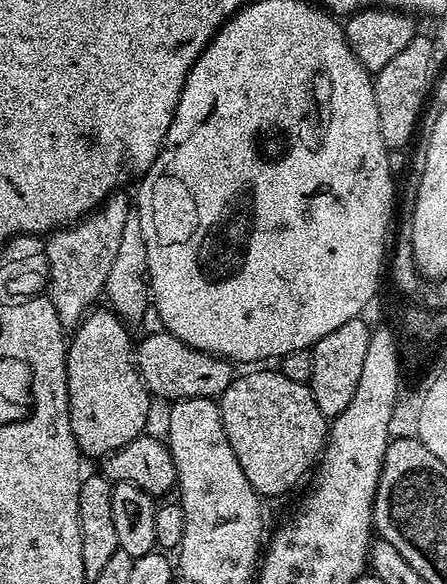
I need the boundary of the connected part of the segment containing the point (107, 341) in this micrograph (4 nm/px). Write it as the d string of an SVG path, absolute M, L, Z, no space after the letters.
M94 308L86 314L81 323L72 331L71 337L67 342L65 352L65 367L67 368L67 388L69 389L69 419L71 420L71 432L77 441L77 447L81 449L82 455L98 460L104 459L106 456L113 454L116 450L122 450L127 444L131 444L131 440L142 437L146 433L145 425L149 422L149 401L151 395L149 389L143 384L143 380L137 374L137 364L135 361L135 342L129 339L130 331L124 322L108 308Z

